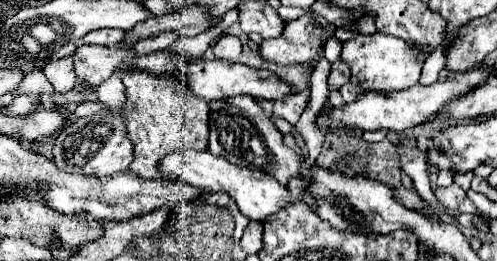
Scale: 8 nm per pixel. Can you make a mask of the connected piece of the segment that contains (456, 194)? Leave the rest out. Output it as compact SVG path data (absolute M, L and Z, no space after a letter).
M455 182L447 188L437 188L435 190L435 196L437 200L447 208L447 210L455 210L455 212L469 212L469 214L475 214L477 208L475 204L467 198L465 190L461 190Z

